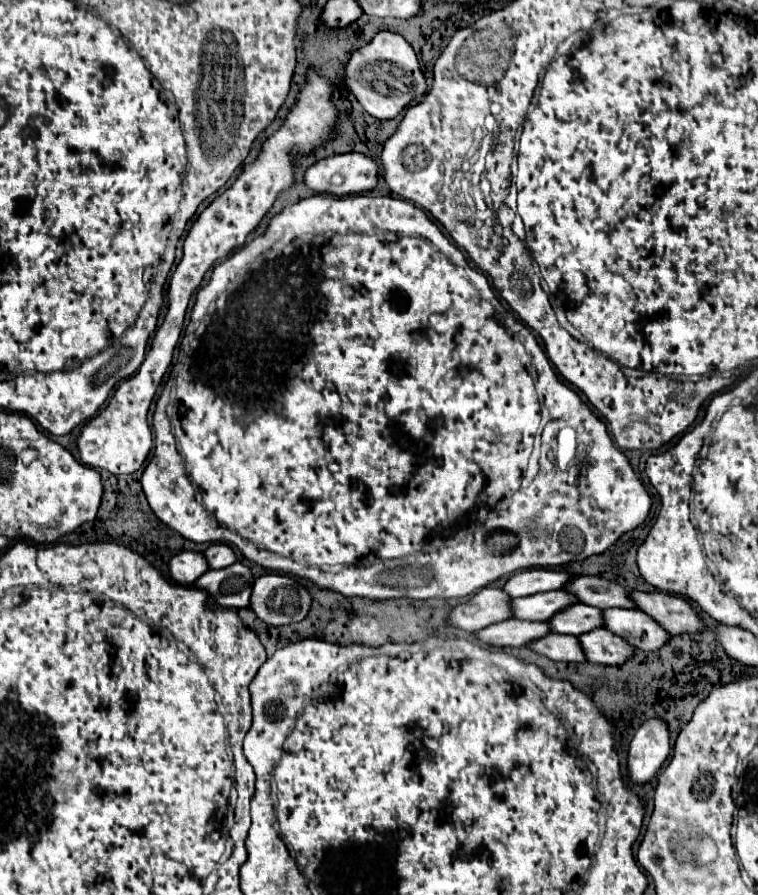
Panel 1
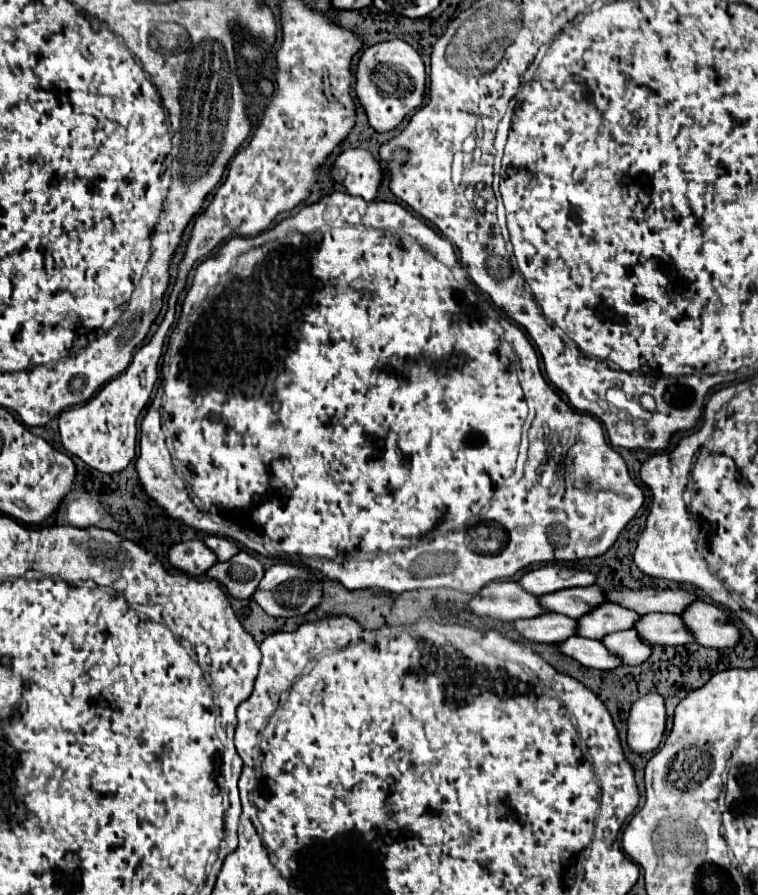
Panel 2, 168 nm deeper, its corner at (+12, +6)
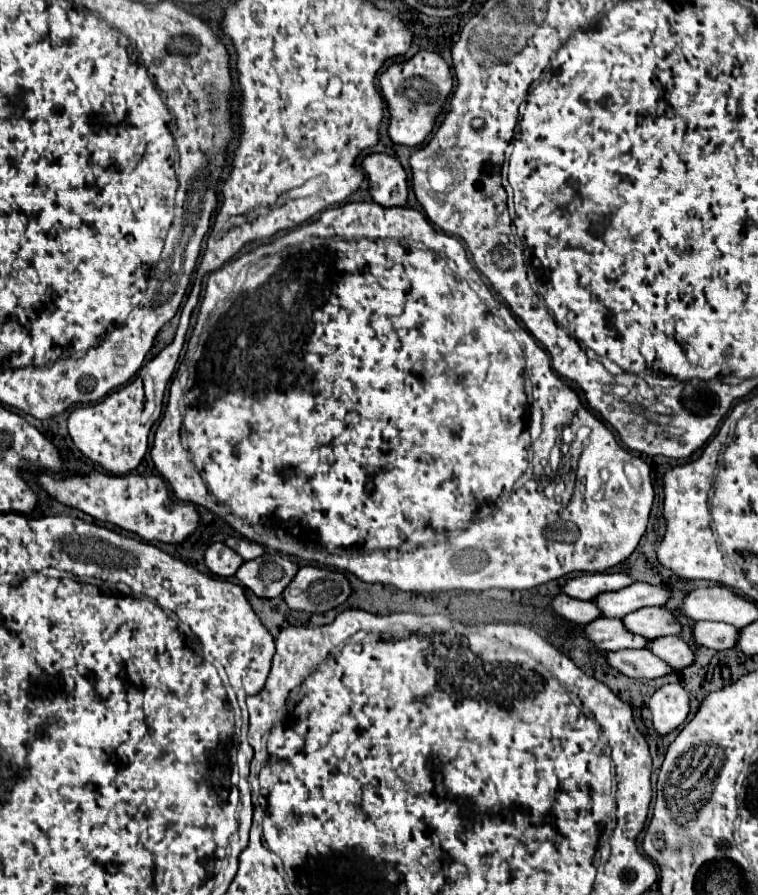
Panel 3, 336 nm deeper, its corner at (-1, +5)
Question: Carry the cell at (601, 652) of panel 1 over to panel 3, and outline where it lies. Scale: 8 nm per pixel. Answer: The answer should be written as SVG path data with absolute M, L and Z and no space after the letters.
M674 635L650 639L646 649L652 651L656 657L664 659L664 663L668 663L674 669L682 669L694 661L694 653L688 647L688 643L682 641L680 637L674 637Z

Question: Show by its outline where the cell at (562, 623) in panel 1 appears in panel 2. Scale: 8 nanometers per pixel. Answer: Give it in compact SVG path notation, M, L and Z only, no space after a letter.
M605 602L605 604L593 608L583 618L579 618L579 636L601 640L603 636L607 636L611 632L633 628L635 620L639 620L639 618L641 618L639 614L635 614L633 610L629 610L625 606Z

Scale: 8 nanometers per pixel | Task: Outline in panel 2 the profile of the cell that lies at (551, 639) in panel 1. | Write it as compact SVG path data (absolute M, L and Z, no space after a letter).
M569 638L559 644L559 650L577 662L581 662L587 668L597 668L597 670L613 670L623 664L623 660L617 654L611 654L603 642L599 640L589 640L589 638Z

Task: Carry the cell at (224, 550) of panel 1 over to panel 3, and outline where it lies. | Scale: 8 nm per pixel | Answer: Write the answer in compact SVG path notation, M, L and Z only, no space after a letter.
M230 537L230 539L226 541L226 545L228 545L230 549L234 549L244 561L256 559L256 557L260 557L260 555L264 553L264 547L262 547L262 545L250 543L250 541L244 539L244 537Z

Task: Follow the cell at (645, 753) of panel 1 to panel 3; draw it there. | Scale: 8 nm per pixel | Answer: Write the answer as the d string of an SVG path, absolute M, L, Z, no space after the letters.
M664 685L650 697L654 731L664 737L678 729L688 715L690 697L680 685Z

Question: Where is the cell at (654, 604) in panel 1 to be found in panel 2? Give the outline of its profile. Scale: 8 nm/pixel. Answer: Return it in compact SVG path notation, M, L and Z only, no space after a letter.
M709 602L691 604L681 618L693 630L697 644L707 648L733 648L741 642L741 630L731 614Z

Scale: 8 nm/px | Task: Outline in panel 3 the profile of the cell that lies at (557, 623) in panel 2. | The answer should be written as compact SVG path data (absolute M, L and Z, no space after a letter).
M598 617L582 627L584 637L604 651L618 651L618 649L644 649L646 639L640 635L632 635L624 631L620 619L606 619Z

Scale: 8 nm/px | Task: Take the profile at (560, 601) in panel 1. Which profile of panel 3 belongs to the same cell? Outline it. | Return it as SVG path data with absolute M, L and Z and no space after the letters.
M632 583L620 591L600 593L594 603L604 617L624 617L640 607L664 605L666 599L668 591L664 591L662 587L654 587L648 583Z

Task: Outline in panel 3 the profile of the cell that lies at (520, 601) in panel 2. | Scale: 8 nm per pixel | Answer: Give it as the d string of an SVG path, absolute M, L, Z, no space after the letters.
M556 595L552 599L552 609L566 621L572 623L588 623L596 617L600 617L598 607L592 601L578 601L578 599L568 599L568 595Z

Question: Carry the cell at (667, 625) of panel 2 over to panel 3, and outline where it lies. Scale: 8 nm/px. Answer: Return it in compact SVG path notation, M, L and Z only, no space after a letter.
M696 621L692 627L692 639L698 647L710 647L718 651L730 649L736 641L736 627L716 621Z

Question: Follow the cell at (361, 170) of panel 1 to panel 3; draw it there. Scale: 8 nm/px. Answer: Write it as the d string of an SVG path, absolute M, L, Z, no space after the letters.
M370 153L362 161L362 173L370 179L370 195L378 205L406 205L406 171L398 159L386 153Z

